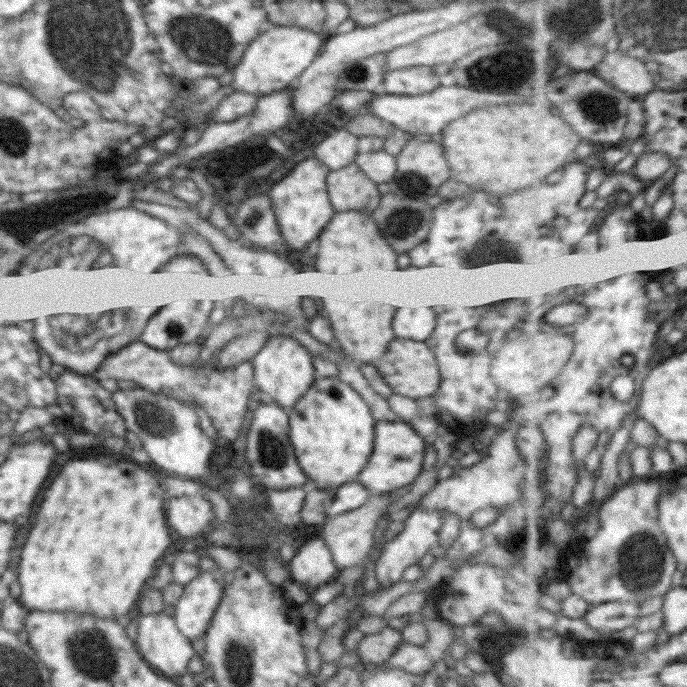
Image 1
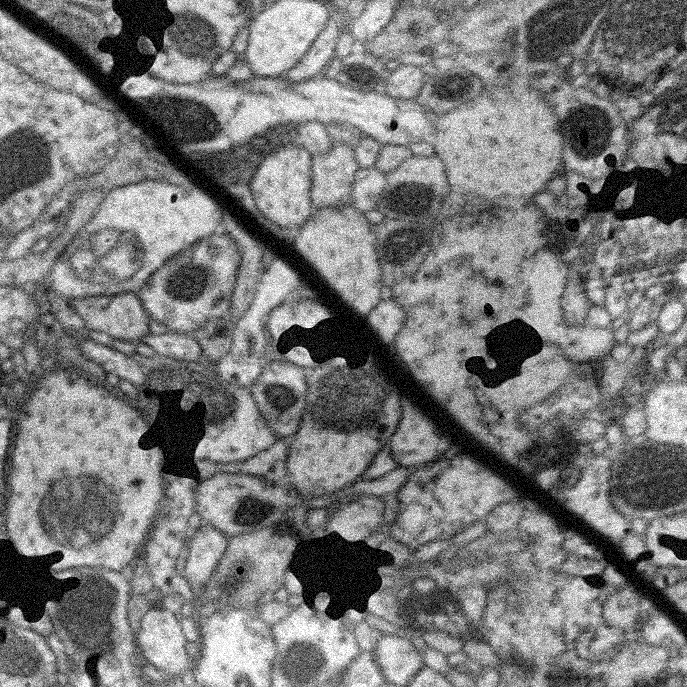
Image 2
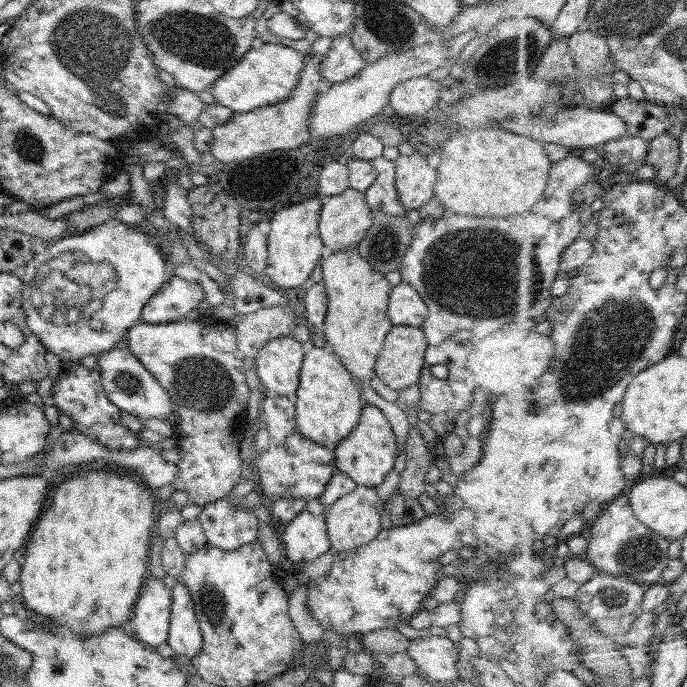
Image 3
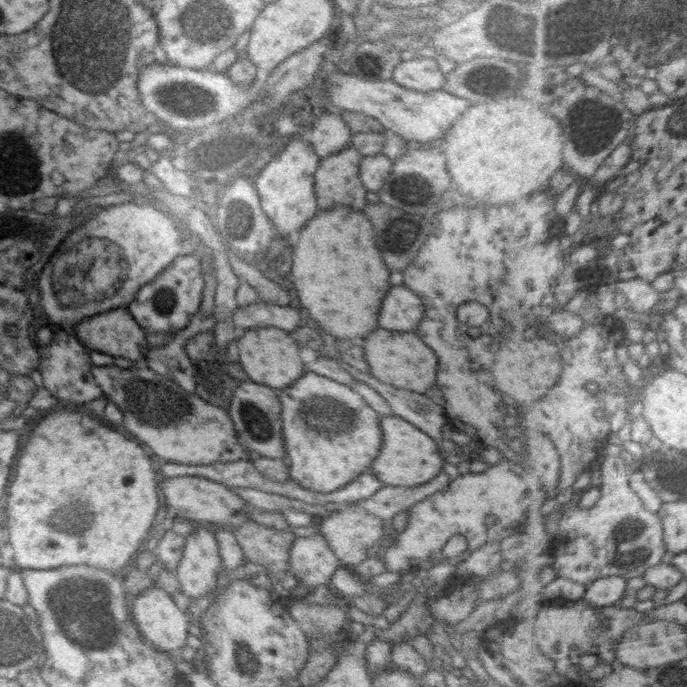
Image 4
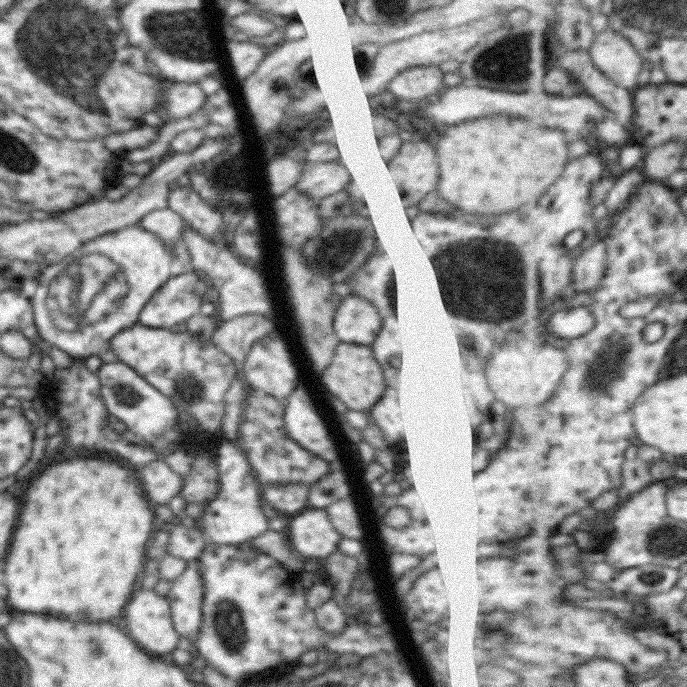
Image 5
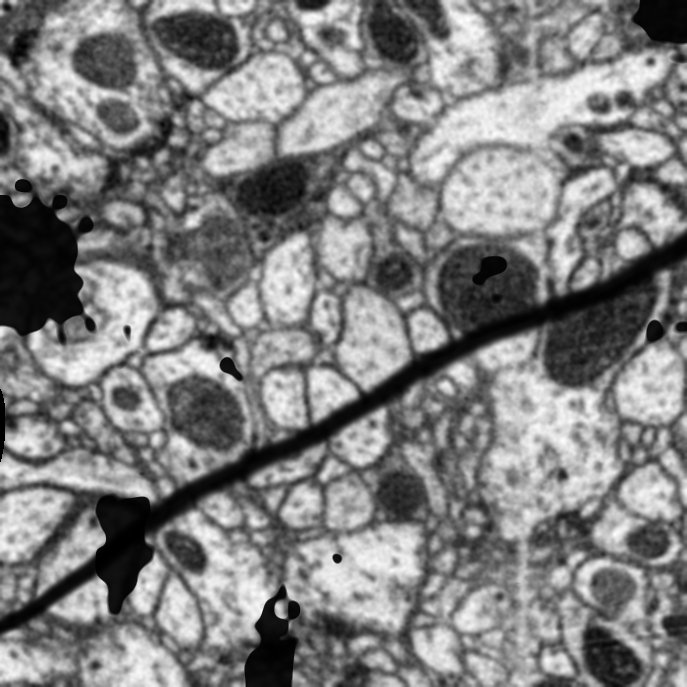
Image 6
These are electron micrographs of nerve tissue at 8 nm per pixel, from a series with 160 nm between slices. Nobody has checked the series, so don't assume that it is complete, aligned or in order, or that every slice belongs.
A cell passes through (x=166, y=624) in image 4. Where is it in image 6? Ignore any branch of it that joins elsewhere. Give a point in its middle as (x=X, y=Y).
(x=145, y=589)

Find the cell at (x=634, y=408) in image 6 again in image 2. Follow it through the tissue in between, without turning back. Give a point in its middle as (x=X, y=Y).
(x=681, y=413)

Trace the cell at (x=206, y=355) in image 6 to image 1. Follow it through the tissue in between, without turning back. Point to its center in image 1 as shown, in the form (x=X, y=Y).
(x=226, y=397)

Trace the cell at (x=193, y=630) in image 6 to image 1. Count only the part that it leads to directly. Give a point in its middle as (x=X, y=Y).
(x=195, y=612)

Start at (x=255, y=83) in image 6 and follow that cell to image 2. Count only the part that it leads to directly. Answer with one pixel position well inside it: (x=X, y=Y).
(x=280, y=35)

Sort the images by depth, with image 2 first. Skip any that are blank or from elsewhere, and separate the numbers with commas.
2, 4, 1, 5, 3, 6

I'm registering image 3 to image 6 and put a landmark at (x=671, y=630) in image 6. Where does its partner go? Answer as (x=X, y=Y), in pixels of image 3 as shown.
(x=668, y=646)

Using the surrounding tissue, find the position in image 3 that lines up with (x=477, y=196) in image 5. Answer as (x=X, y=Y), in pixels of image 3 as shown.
(x=476, y=196)

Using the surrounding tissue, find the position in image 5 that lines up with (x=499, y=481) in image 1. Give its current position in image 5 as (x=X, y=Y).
(x=501, y=484)

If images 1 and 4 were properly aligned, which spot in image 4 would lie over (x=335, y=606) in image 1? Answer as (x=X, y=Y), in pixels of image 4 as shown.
(x=341, y=595)

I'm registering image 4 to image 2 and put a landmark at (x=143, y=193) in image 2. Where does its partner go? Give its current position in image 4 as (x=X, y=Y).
(x=125, y=206)

